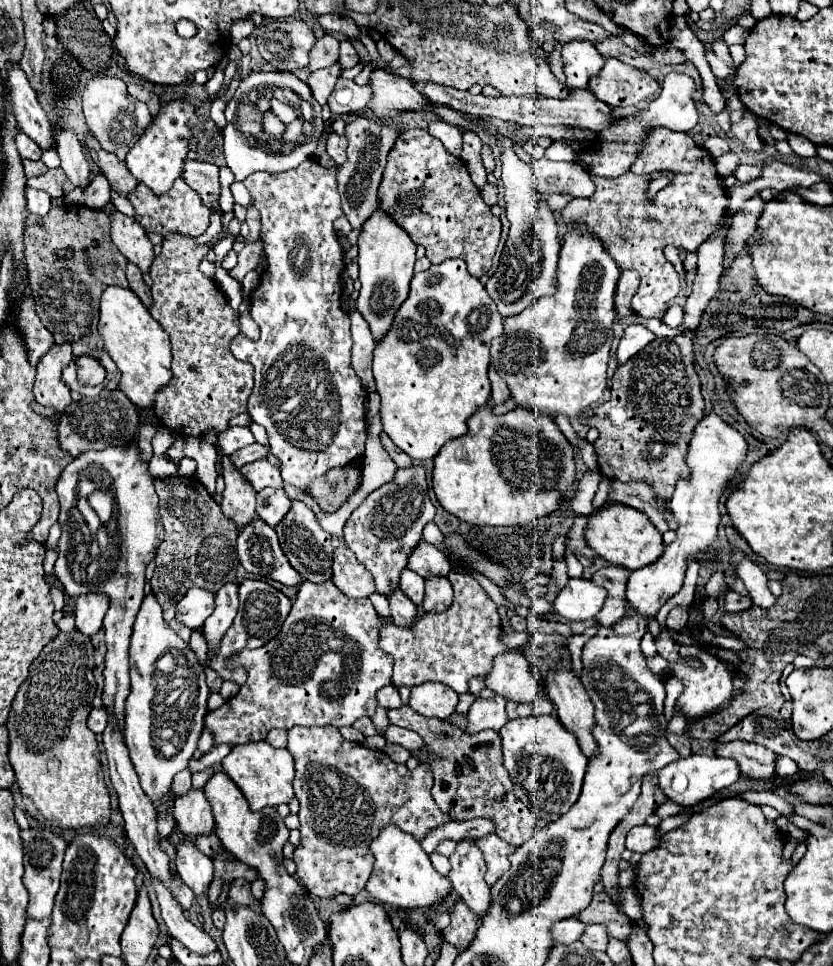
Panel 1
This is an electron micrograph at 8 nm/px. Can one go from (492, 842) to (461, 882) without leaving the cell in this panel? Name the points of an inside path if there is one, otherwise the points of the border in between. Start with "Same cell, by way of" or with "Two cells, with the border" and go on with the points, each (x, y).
Two cells, with the border (475, 840), (476, 847), (483, 853), (483, 858), (487, 865), (484, 877), (485, 882), (492, 886)

